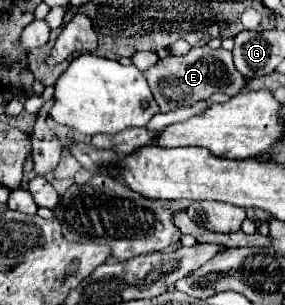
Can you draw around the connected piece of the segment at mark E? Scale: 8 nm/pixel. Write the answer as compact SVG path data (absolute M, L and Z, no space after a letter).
M208 45L204 47L192 47L186 55L168 55L164 59L158 59L150 69L144 71L144 77L152 89L152 95L160 107L162 113L176 111L180 107L192 107L198 101L210 99L214 93L224 93L224 95L238 95L248 79L234 67L234 55L232 51L226 49L212 49Z

